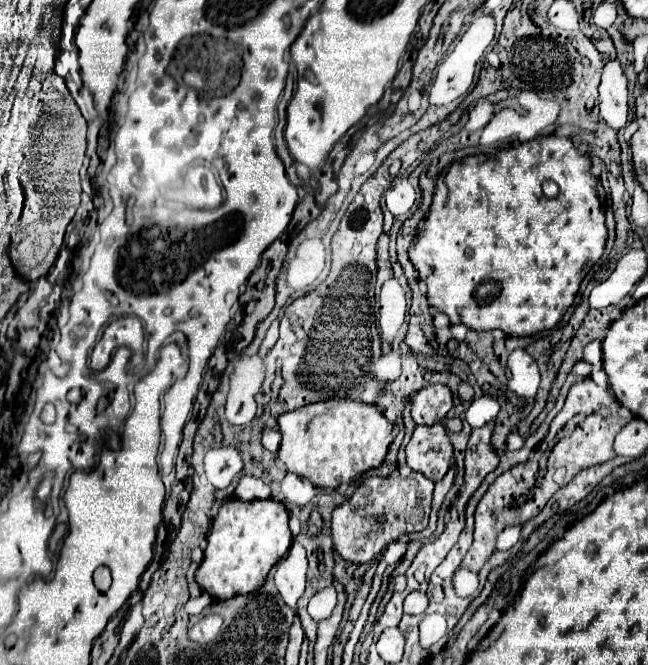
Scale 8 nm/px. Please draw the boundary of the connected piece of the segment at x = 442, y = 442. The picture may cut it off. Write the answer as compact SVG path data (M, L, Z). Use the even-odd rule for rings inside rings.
M442 424L416 426L406 446L406 458L408 466L428 480L442 480L452 462L452 442L446 436L446 428Z

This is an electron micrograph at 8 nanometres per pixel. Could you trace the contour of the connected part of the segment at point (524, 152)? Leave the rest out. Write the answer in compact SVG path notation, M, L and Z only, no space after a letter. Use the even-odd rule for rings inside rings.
M556 134L538 136L534 140L522 142L520 146L500 150L494 156L476 154L476 156L468 156L468 158L456 160L450 166L446 166L436 180L432 206L424 220L424 226L418 230L418 234L412 242L412 248L410 248L410 260L420 274L420 280L424 280L428 286L428 304L436 306L440 312L444 312L450 318L450 324L464 324L466 328L476 330L476 332L500 328L502 332L514 334L514 336L534 336L542 330L554 328L558 324L558 320L564 316L564 312L568 310L568 306L572 306L574 296L580 288L580 282L590 272L590 268L596 264L596 260L602 256L604 246L606 246L608 230L604 224L604 208L596 194L596 184L598 184L598 180L590 174L590 158L584 154L578 154L578 150L574 148L570 138L556 136ZM544 180L554 180L558 184L560 192L556 198L546 198L542 194Z

